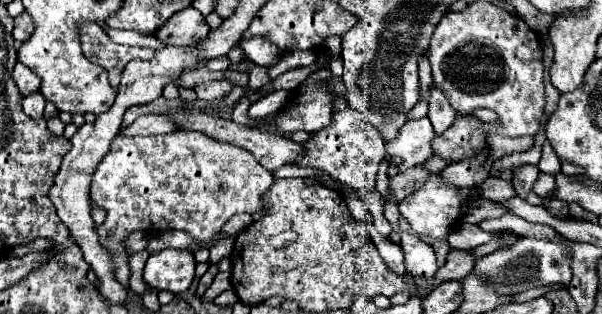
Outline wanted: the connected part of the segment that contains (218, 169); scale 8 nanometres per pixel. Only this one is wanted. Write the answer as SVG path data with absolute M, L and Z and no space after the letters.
M174 131L166 135L152 135L152 137L114 137L110 143L110 151L98 163L92 175L92 201L106 211L106 221L98 227L100 241L114 253L120 271L116 277L128 285L130 269L128 269L128 253L122 247L122 241L136 229L140 231L168 231L178 229L188 233L196 241L210 241L214 239L224 223L238 215L238 213L258 213L264 207L264 195L272 187L276 177L264 169L250 151L234 145L224 143L214 137L208 137L200 131Z

